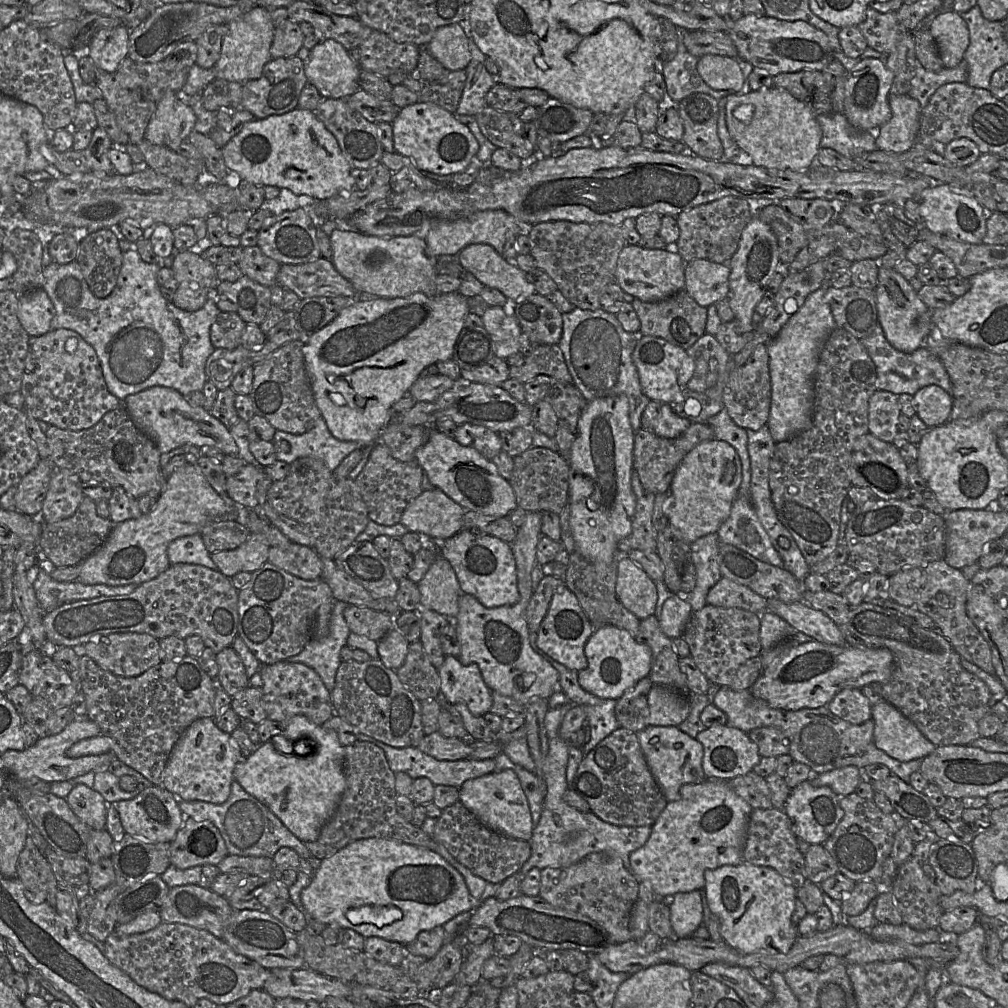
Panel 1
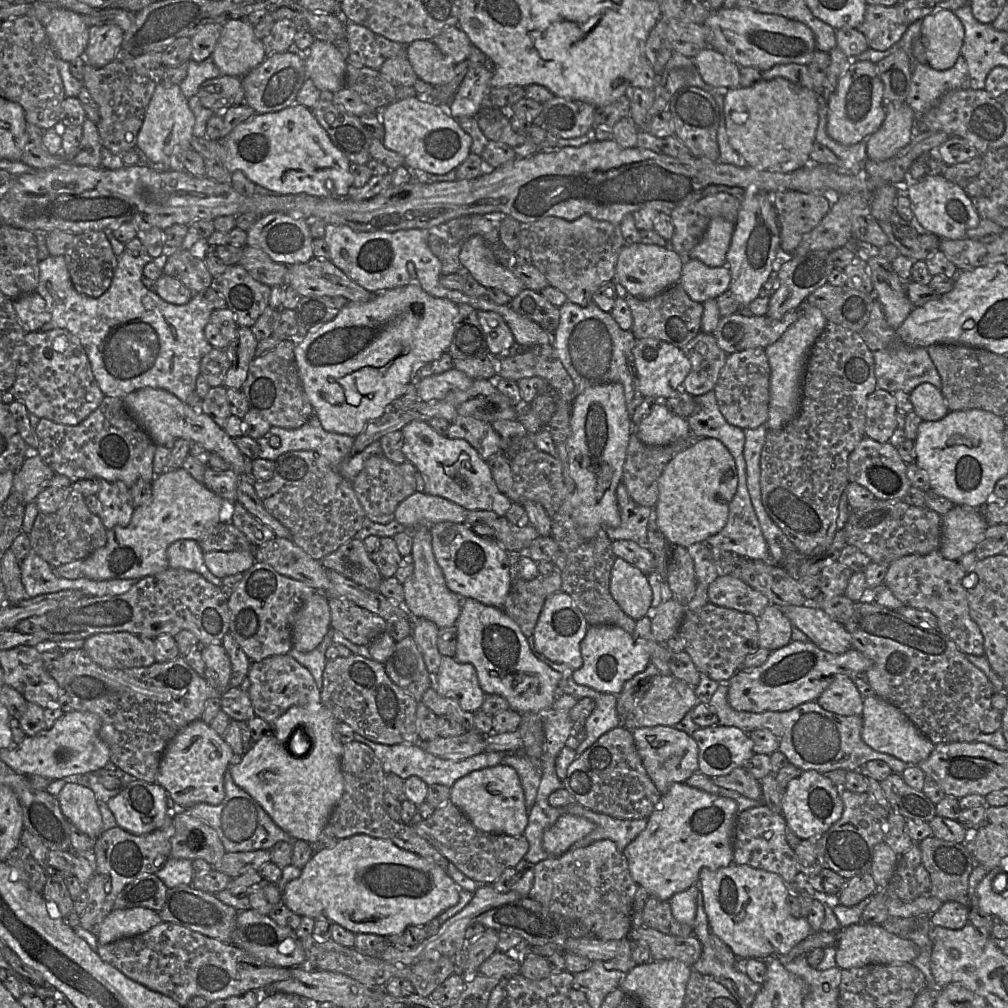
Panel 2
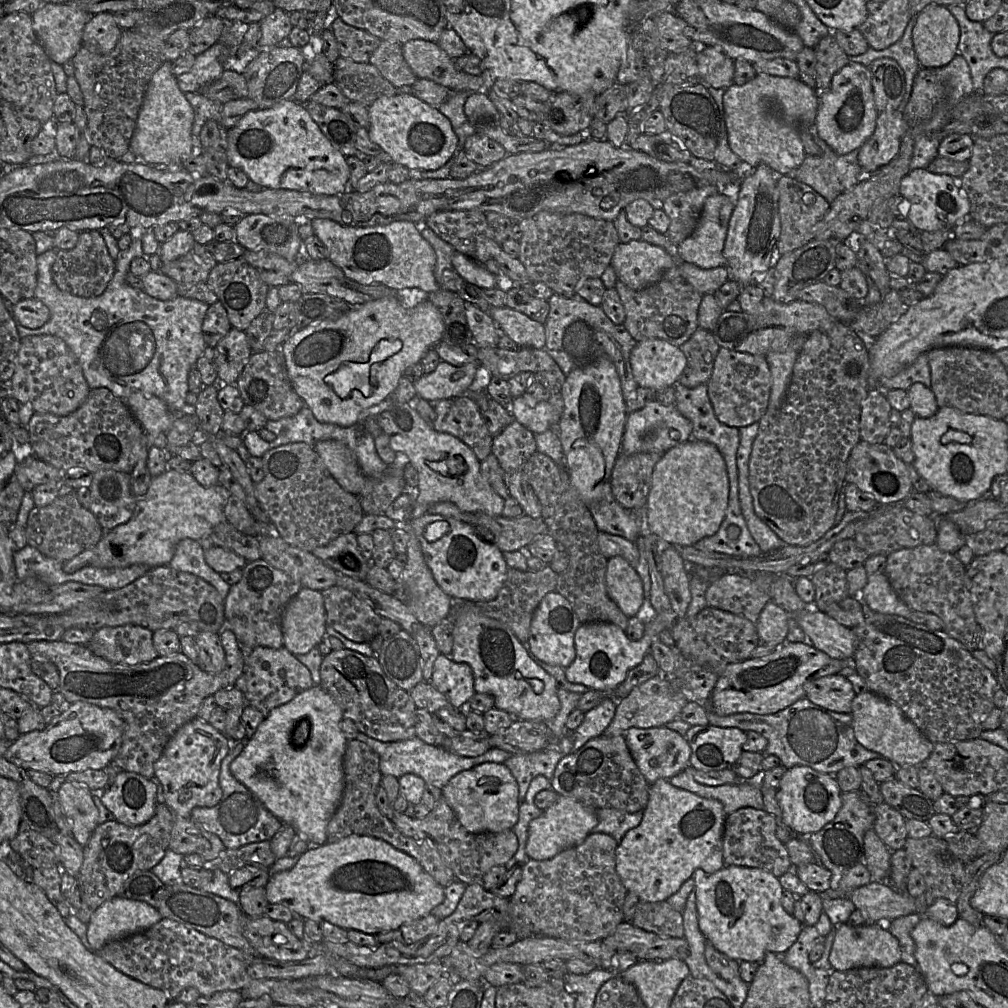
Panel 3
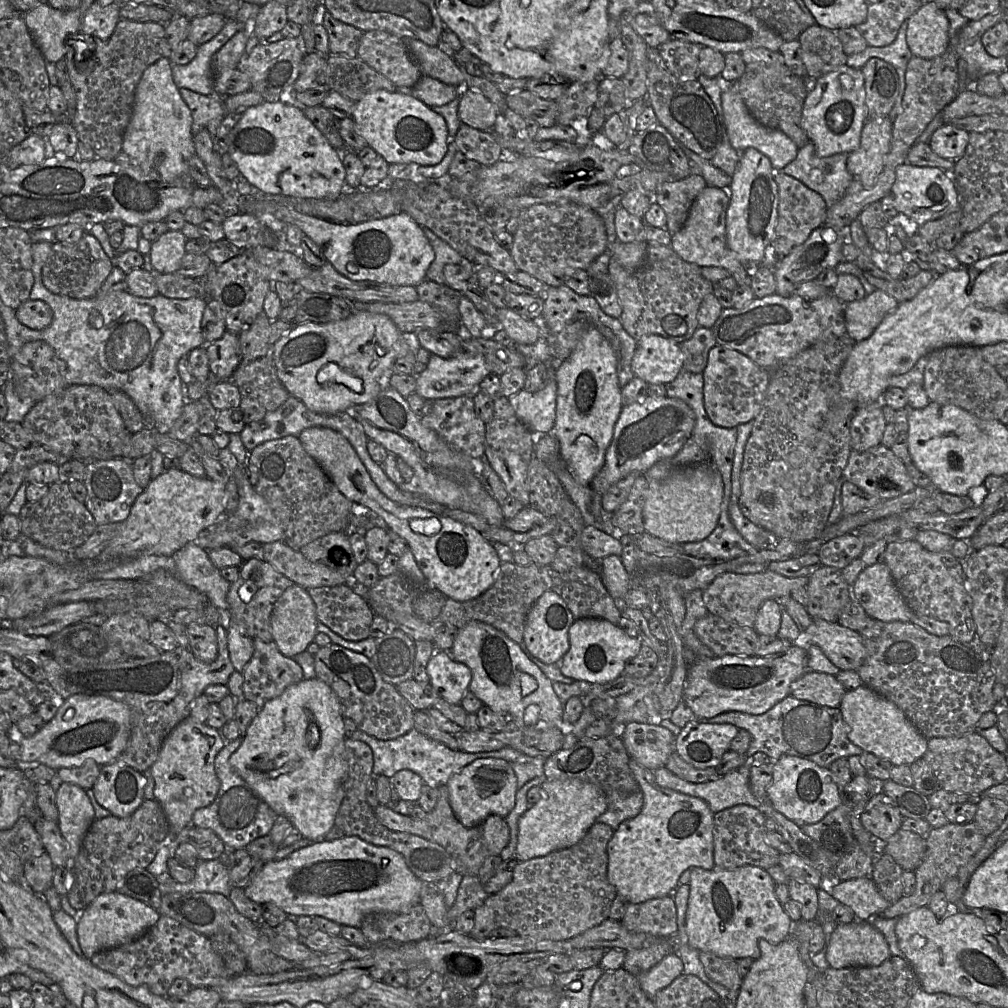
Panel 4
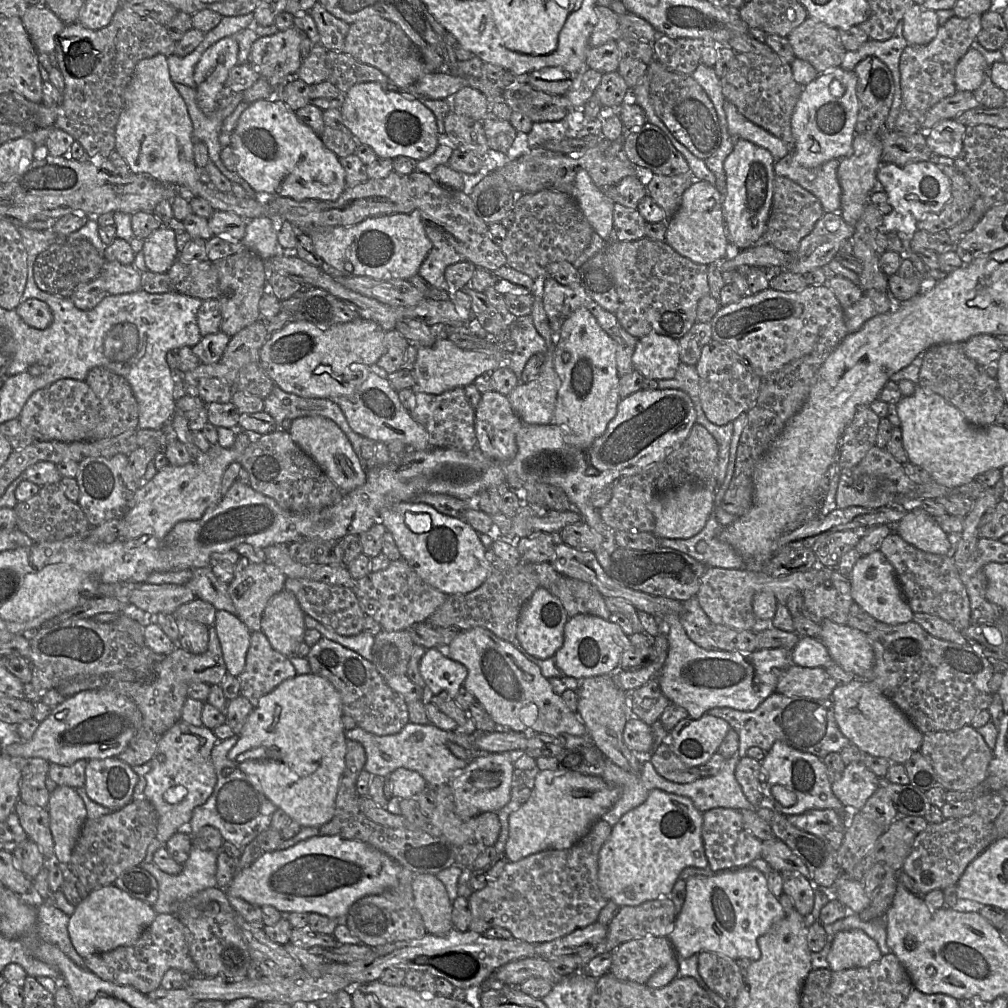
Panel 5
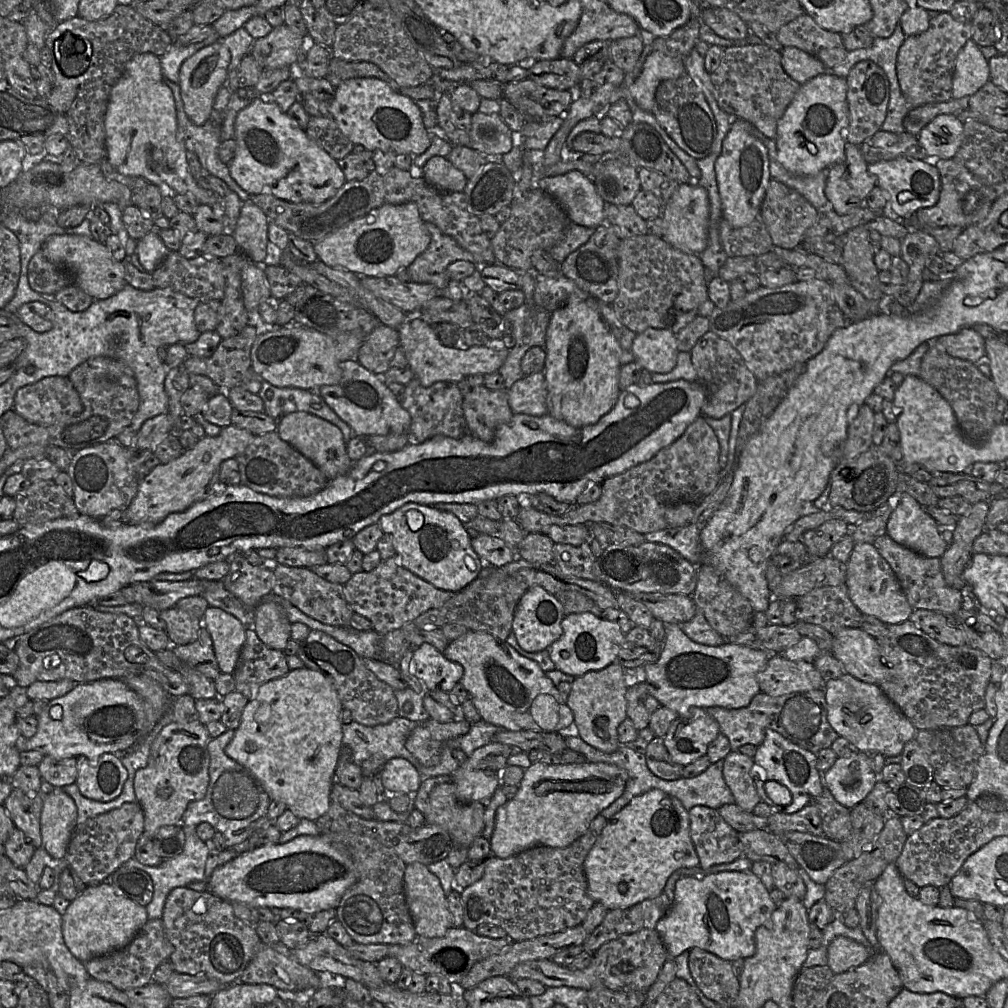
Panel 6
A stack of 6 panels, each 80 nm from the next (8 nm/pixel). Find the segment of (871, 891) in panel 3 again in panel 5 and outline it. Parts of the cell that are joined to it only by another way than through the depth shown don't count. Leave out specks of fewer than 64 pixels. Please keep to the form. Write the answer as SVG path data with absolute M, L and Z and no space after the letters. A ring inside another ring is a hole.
M839 876L831 888L820 887L829 900L838 900L855 914L870 906L870 899L866 896L862 881L850 880Z

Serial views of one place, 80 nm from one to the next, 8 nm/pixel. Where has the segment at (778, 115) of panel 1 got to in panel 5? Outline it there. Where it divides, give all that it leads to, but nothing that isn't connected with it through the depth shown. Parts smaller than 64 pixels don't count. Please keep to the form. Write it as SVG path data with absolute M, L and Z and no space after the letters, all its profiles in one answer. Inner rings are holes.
M724 100L728 131L734 140L743 139L768 150L778 161L788 153L786 144L766 130L746 119L731 102Z

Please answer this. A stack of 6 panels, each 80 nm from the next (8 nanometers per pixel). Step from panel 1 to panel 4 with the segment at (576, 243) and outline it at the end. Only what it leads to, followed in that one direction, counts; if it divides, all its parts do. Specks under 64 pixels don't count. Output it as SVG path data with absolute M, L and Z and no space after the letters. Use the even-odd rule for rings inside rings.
M572 202L534 204L518 212L518 227L512 235L513 243L509 250L517 268L548 286L564 285L563 278L575 269L586 270L591 263L608 250L604 222L593 210Z

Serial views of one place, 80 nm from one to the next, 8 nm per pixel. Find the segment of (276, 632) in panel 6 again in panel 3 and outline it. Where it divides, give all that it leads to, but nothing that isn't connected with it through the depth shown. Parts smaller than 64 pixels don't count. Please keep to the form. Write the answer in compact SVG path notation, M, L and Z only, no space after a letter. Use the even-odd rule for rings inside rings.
M302 588L287 604L282 617L283 647L293 655L306 654L326 636L326 610L321 591Z

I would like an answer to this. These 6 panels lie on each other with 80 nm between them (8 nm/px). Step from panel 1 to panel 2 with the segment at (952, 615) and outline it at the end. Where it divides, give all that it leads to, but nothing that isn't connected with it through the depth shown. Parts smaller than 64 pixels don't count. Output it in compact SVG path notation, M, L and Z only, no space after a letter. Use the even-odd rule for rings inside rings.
M933 551L926 555L904 556L892 562L888 566L884 584L905 606L934 614L938 619L939 631L951 639L965 655L983 656L984 638L980 628L969 614L969 591L963 586L965 577L966 573L958 561L947 560L939 551Z

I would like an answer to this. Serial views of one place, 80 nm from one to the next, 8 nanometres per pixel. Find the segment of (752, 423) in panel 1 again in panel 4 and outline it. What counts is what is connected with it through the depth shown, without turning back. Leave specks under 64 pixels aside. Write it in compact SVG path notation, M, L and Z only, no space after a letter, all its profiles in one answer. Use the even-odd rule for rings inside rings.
M716 344L709 351L703 371L704 407L711 422L719 427L733 428L753 421L759 414L769 384L770 370L766 370L748 356Z

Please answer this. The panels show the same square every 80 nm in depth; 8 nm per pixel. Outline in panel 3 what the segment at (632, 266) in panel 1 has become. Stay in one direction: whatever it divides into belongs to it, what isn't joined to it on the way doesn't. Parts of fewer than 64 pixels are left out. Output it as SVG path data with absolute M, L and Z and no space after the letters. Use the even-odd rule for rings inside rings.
M641 239L620 242L611 259L617 279L633 290L642 290L658 282L675 262L664 248Z

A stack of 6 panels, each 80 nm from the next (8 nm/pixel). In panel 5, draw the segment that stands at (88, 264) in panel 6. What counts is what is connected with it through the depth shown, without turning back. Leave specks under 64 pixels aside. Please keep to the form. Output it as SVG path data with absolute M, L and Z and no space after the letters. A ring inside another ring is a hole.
M106 260L101 274L106 283L108 295L120 295L141 290L141 272L132 265L122 265Z

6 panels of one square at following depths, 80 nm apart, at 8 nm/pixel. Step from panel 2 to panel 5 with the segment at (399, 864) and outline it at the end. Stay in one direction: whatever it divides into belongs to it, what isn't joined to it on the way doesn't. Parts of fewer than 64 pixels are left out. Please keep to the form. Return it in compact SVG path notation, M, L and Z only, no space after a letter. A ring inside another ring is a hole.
M317 835L284 850L264 852L249 867L234 875L226 888L226 893L259 907L273 906L281 913L317 913L342 920L350 907L360 898L381 894L395 886L400 867L386 853L368 843L338 835Z

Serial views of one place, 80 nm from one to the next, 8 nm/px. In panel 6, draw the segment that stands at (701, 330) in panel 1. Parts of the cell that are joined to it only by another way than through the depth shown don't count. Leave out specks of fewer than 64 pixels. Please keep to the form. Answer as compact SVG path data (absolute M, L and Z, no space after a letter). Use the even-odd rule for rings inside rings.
M640 235L622 239L618 248L618 294L611 307L619 321L639 334L646 329L666 329L674 335L697 315L700 305L708 299L705 268L697 255L682 252L662 238Z

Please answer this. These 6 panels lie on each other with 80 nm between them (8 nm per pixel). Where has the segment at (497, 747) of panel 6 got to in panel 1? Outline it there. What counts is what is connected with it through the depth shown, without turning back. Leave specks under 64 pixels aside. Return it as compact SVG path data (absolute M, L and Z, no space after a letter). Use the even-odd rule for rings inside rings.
M506 769L465 781L459 788L459 802L492 831L513 839L530 840L534 823L527 797L513 770Z

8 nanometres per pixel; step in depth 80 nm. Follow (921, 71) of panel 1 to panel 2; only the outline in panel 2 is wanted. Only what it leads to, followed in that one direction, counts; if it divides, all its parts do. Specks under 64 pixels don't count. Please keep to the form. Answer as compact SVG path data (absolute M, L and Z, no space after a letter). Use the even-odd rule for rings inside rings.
M959 55L955 64L946 70L936 70L928 64L916 62L913 67L910 91L907 94L906 102L914 111L914 126L919 131L919 121L921 117L937 104L939 99L948 91L953 89L969 89L970 77L968 65L965 58Z

